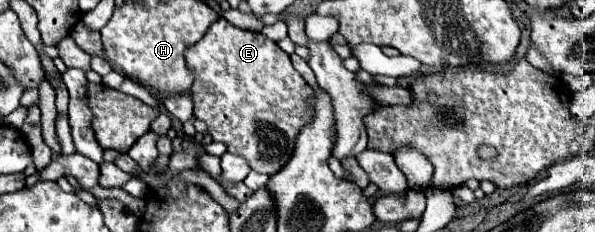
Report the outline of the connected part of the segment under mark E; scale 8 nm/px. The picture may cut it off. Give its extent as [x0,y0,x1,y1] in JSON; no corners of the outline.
[184,17,312,173]

